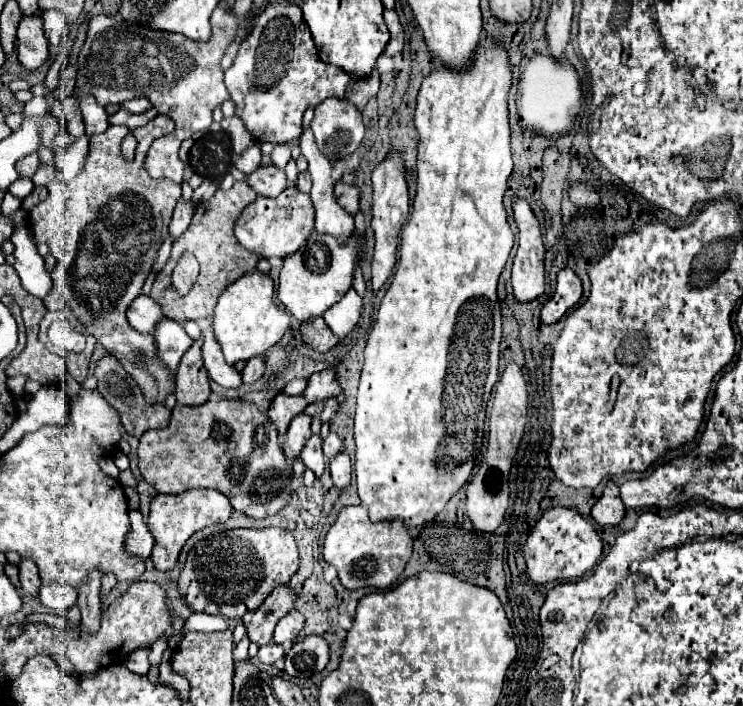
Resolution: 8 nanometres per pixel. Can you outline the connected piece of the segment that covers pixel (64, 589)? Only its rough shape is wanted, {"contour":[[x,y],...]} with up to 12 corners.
{"contour":[[43,584],[39,600],[57,616],[67,616],[77,590],[63,584]]}

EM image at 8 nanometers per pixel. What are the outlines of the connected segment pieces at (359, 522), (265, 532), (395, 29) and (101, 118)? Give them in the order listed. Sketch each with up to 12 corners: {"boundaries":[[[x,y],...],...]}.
{"boundaries":[[[347,506],[323,558],[347,590],[389,588],[411,556],[399,520]],[[283,528],[197,542],[177,590],[193,612],[245,616],[299,568]],[[385,10],[389,40],[385,54],[395,56],[405,46],[405,32],[395,10]],[[81,92],[87,136],[109,126],[105,108]]]}

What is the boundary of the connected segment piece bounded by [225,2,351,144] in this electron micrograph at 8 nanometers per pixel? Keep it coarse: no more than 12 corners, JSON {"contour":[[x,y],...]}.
{"contour":[[299,6],[255,18],[225,86],[257,142],[301,136],[309,106],[345,98]]}

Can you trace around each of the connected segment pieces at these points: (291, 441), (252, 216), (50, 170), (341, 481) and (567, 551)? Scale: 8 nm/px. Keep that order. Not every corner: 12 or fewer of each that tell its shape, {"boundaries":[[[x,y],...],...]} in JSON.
{"boundaries":[[[301,412],[281,438],[287,460],[299,458],[311,436],[311,416]],[[259,196],[235,222],[241,246],[285,258],[309,238],[311,196]],[[41,163],[31,178],[35,186],[46,187],[54,178],[54,166]],[[347,452],[331,458],[333,484],[337,488],[351,482],[351,460]],[[573,508],[543,512],[523,546],[535,584],[581,578],[603,542]]]}

